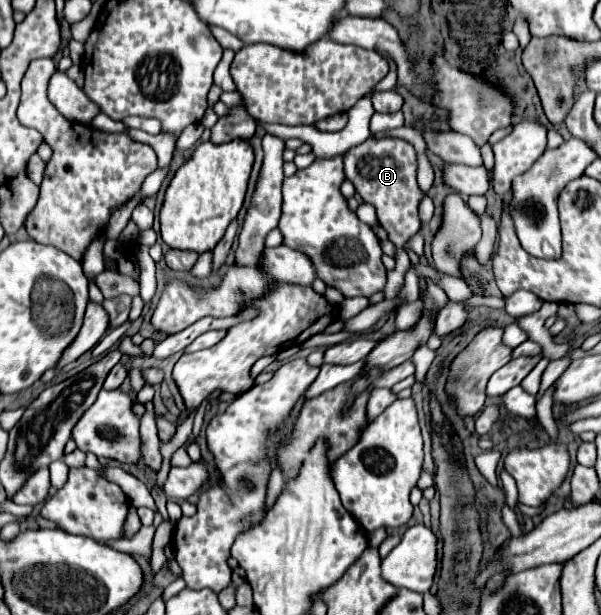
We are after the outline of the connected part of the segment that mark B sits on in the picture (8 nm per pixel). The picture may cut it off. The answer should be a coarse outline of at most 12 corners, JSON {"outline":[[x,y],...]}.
{"outline":[[368,138],[344,154],[346,178],[376,206],[398,248],[384,300],[410,268],[402,246],[422,228],[416,150]]}

